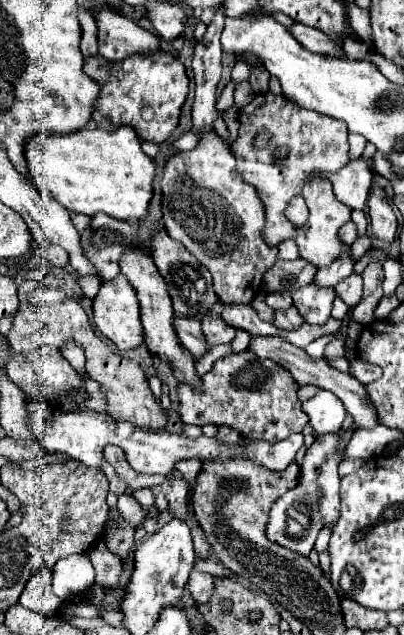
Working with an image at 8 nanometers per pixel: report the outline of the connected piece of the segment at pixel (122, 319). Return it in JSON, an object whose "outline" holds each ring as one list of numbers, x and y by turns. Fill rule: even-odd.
{"outline":[[117,275,113,281,103,283,97,297,93,299,93,319,97,329,111,339,121,351,139,349,145,343,143,337,143,325,141,325,141,309,135,295,135,289,129,285,129,281,123,275]]}

